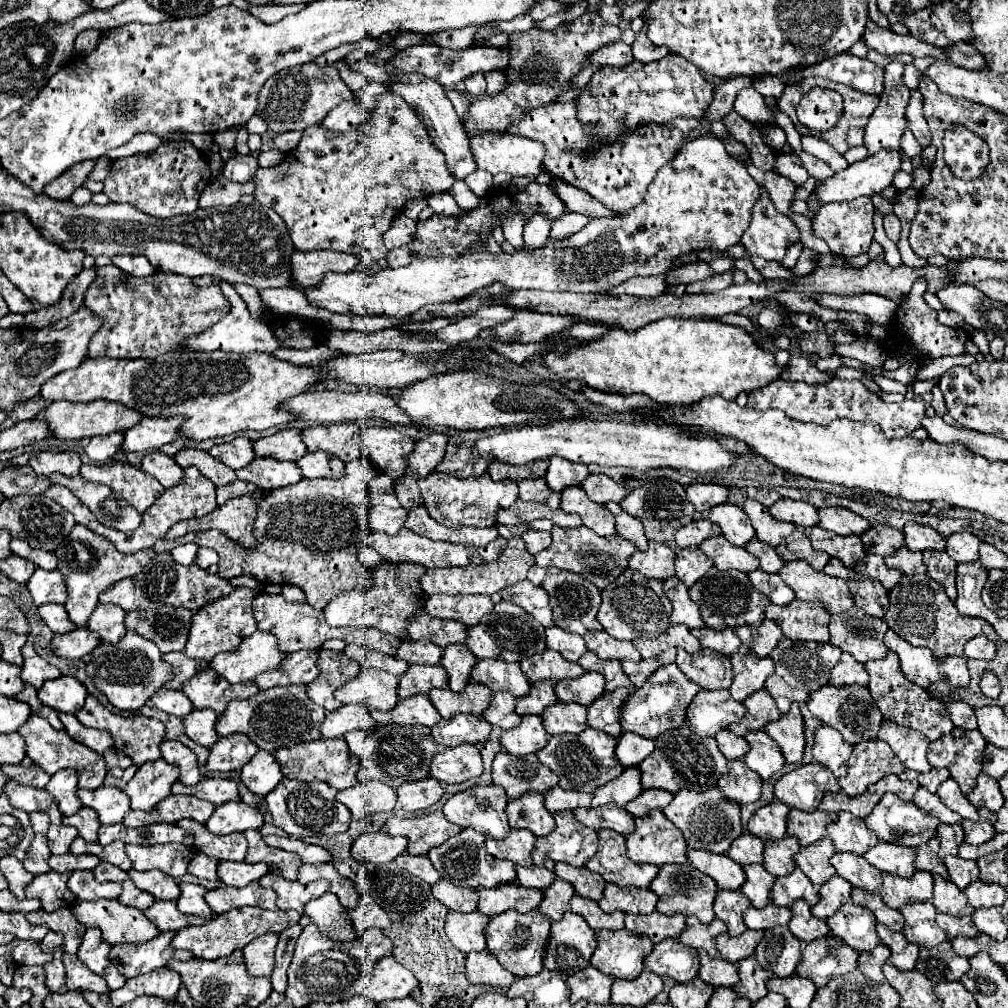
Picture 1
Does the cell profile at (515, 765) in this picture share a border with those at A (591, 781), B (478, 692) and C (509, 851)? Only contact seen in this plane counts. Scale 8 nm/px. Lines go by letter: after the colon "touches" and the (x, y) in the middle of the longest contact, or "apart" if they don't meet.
A: touches (548, 767)
B: apart
C: apart

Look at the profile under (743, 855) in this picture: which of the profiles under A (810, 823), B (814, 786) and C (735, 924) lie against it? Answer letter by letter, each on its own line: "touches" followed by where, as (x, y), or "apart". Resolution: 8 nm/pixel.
A: apart
B: apart
C: apart

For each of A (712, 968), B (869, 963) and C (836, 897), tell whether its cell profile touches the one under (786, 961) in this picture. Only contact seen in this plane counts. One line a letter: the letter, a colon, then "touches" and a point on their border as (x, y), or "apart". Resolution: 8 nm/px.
A: apart
B: apart
C: apart

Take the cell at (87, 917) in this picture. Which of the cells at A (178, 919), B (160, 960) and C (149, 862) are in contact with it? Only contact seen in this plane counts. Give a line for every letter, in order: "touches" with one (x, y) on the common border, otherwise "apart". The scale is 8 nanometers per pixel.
A: touches (151, 921)
B: touches (137, 942)
C: apart

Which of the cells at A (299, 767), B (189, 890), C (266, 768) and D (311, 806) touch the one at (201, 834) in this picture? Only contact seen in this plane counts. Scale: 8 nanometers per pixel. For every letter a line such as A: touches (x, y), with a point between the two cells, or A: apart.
A: apart
B: apart
C: apart
D: apart

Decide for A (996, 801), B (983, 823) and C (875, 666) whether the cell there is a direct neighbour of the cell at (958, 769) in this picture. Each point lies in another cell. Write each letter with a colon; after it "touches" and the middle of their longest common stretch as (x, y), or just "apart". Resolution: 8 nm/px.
A: touches (974, 784)
B: apart
C: touches (943, 735)

